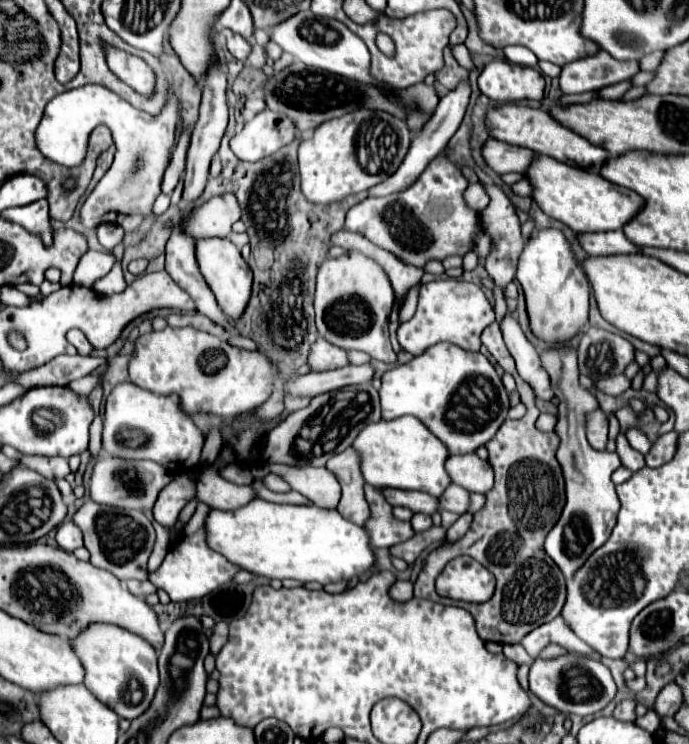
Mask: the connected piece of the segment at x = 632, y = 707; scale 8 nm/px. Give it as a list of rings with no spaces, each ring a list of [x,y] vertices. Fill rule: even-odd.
[[[622,700],[622,702],[616,706],[614,716],[616,716],[618,720],[634,722],[634,720],[636,720],[636,702],[634,702],[634,700]]]

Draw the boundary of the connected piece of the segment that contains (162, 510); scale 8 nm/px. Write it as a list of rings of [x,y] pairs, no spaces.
[[[182,474],[176,480],[172,480],[158,496],[156,504],[154,504],[154,520],[160,522],[162,526],[174,526],[178,520],[180,510],[186,506],[186,502],[190,498],[196,496],[196,486],[194,482]]]

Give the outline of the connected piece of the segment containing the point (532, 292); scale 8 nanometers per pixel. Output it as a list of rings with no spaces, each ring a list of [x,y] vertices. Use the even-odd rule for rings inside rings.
[[[542,228],[526,238],[518,258],[516,278],[524,288],[530,328],[538,338],[548,344],[558,344],[558,340],[570,340],[580,332],[588,320],[590,286],[584,268],[576,262],[574,250],[560,230]]]

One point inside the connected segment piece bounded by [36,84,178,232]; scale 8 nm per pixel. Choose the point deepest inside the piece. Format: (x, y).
(125, 196)

